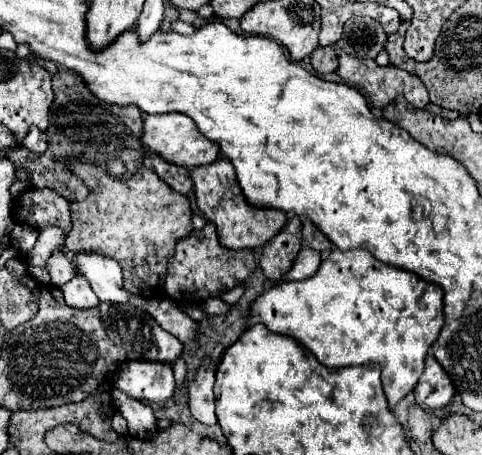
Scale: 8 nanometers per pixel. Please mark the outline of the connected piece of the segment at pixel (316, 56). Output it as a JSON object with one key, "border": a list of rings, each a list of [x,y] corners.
{"border":[[[315,48],[313,54],[311,54],[311,64],[313,68],[319,72],[319,74],[325,74],[325,72],[333,72],[335,70],[335,58],[331,58],[331,52],[329,48]]]}

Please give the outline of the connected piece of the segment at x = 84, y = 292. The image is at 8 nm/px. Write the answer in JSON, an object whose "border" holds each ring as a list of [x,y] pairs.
{"border":[[[77,274],[73,280],[69,280],[65,286],[61,286],[65,302],[73,308],[91,308],[91,306],[99,306],[99,298],[93,294],[89,282]]]}

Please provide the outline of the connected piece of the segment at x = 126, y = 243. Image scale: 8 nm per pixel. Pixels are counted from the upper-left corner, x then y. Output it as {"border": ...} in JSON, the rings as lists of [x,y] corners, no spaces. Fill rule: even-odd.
{"border":[[[81,162],[73,164],[71,172],[75,172],[91,188],[91,194],[81,202],[71,204],[73,228],[67,234],[65,246],[71,252],[93,250],[99,254],[107,254],[109,258],[115,258],[119,262],[119,266],[123,268],[123,288],[127,292],[133,292],[133,294],[145,296],[145,298],[147,296],[165,296],[167,262],[175,252],[175,244],[193,232],[193,224],[191,224],[193,212],[189,208],[187,196],[173,192],[151,168],[145,168],[145,166],[141,166],[137,170],[137,174],[129,180],[111,178],[107,172],[99,170],[97,166],[81,164]]]}

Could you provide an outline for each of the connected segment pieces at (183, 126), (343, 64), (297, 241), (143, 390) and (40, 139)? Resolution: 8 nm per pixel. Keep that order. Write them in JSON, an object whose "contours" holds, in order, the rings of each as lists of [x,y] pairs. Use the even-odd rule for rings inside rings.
{"contours":[[[[179,112],[149,114],[145,118],[145,126],[143,126],[143,144],[151,152],[157,152],[167,162],[173,162],[173,164],[185,166],[185,168],[211,164],[219,158],[219,144],[215,144],[215,142],[207,140],[205,136],[201,136],[201,132],[195,128],[193,120],[185,114],[179,114]]],[[[341,52],[337,72],[339,72],[339,76],[341,76],[347,84],[359,88],[361,92],[365,90],[365,94],[369,96],[369,100],[371,100],[371,104],[373,104],[375,108],[385,108],[391,100],[395,100],[397,94],[405,96],[415,108],[425,108],[425,106],[429,104],[429,94],[427,94],[425,84],[423,84],[417,76],[407,74],[407,72],[401,70],[401,68],[395,68],[395,66],[377,66],[373,60],[361,60],[361,58],[357,58],[357,56],[349,56],[349,54]]],[[[291,216],[287,224],[275,234],[265,246],[261,256],[263,274],[269,280],[281,280],[281,276],[291,268],[297,252],[301,250],[301,220]]],[[[131,360],[115,372],[115,386],[141,402],[163,402],[175,388],[173,366],[149,360]]],[[[29,128],[29,132],[27,132],[25,140],[21,142],[21,146],[25,146],[27,150],[31,150],[35,154],[43,154],[47,150],[47,136],[39,128]]]]}

